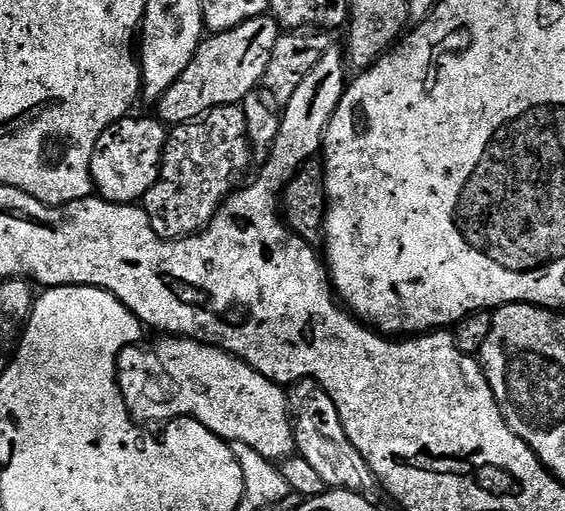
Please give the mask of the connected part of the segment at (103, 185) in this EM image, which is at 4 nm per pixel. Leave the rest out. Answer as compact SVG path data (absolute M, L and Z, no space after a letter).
M128 114L122 120L113 122L113 126L97 138L97 146L93 146L91 178L94 191L101 200L114 204L135 204L142 201L143 195L157 182L169 128L154 115L135 115Z

